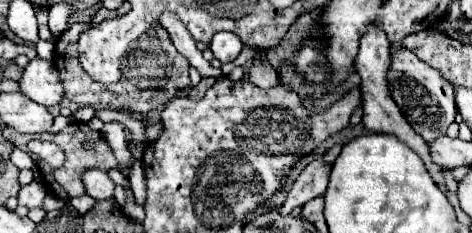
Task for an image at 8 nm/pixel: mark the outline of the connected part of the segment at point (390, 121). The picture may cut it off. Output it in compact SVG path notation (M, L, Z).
M371 26L367 30L367 34L361 38L361 48L359 48L359 54L357 54L357 60L355 60L355 68L361 76L361 96L363 96L363 126L369 130L369 132L387 132L387 134L395 134L399 140L403 140L411 150L415 150L425 168L429 170L431 178L435 180L435 184L447 194L447 186L445 186L445 178L441 174L441 168L431 160L431 154L429 154L429 144L411 128L411 124L405 120L401 108L397 108L395 100L389 96L389 82L387 82L387 72L389 72L389 52L391 52L391 42L387 40L385 32Z

